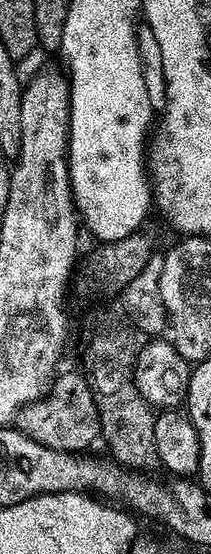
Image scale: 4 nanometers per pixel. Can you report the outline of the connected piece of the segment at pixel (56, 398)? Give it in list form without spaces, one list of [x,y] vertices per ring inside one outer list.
[[[83,372],[64,373],[53,380],[52,388],[39,401],[32,402],[21,412],[18,428],[30,439],[42,443],[51,449],[67,453],[83,454],[100,437],[98,407],[95,397]]]

